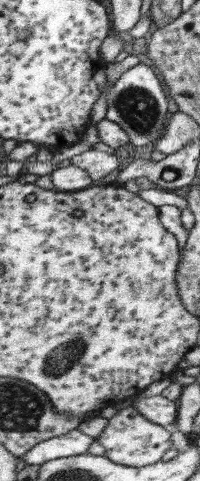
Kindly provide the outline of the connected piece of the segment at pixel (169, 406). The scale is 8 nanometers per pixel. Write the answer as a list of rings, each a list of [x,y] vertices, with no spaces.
[[[161,394],[151,397],[133,397],[130,406],[141,413],[147,421],[155,425],[169,425],[176,419],[177,406],[176,401],[167,399]]]

